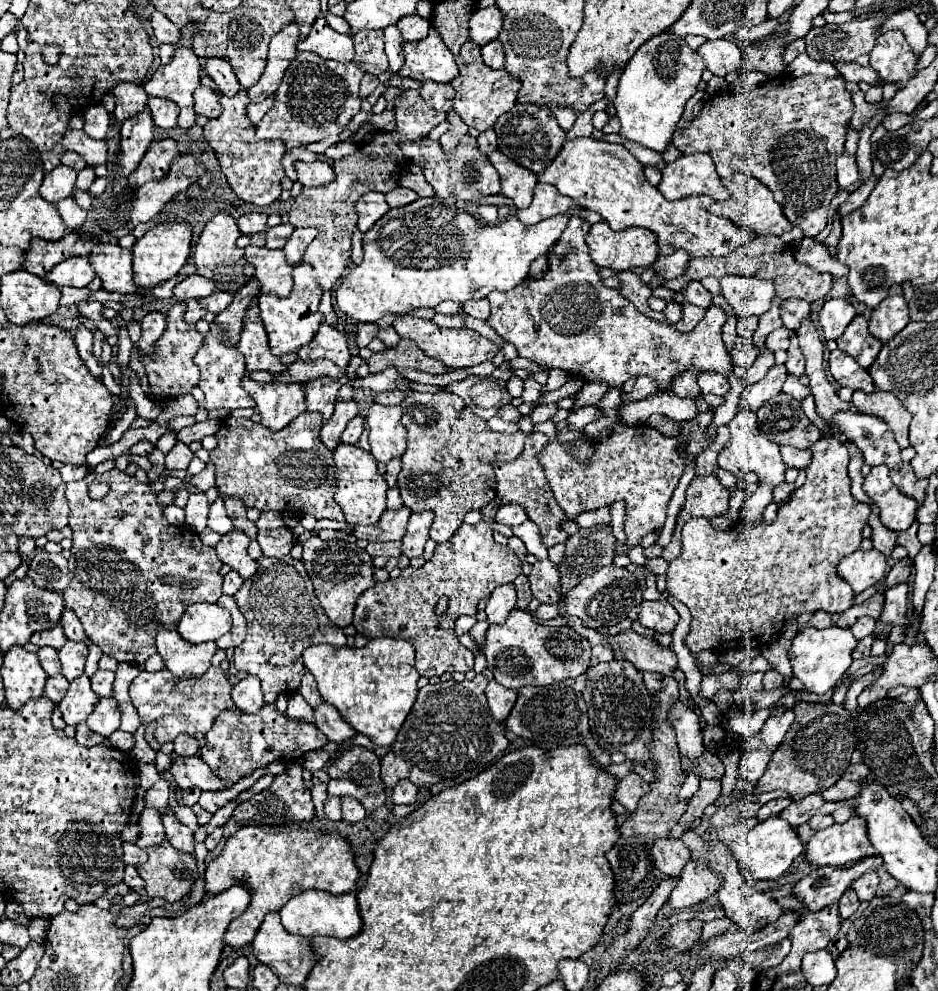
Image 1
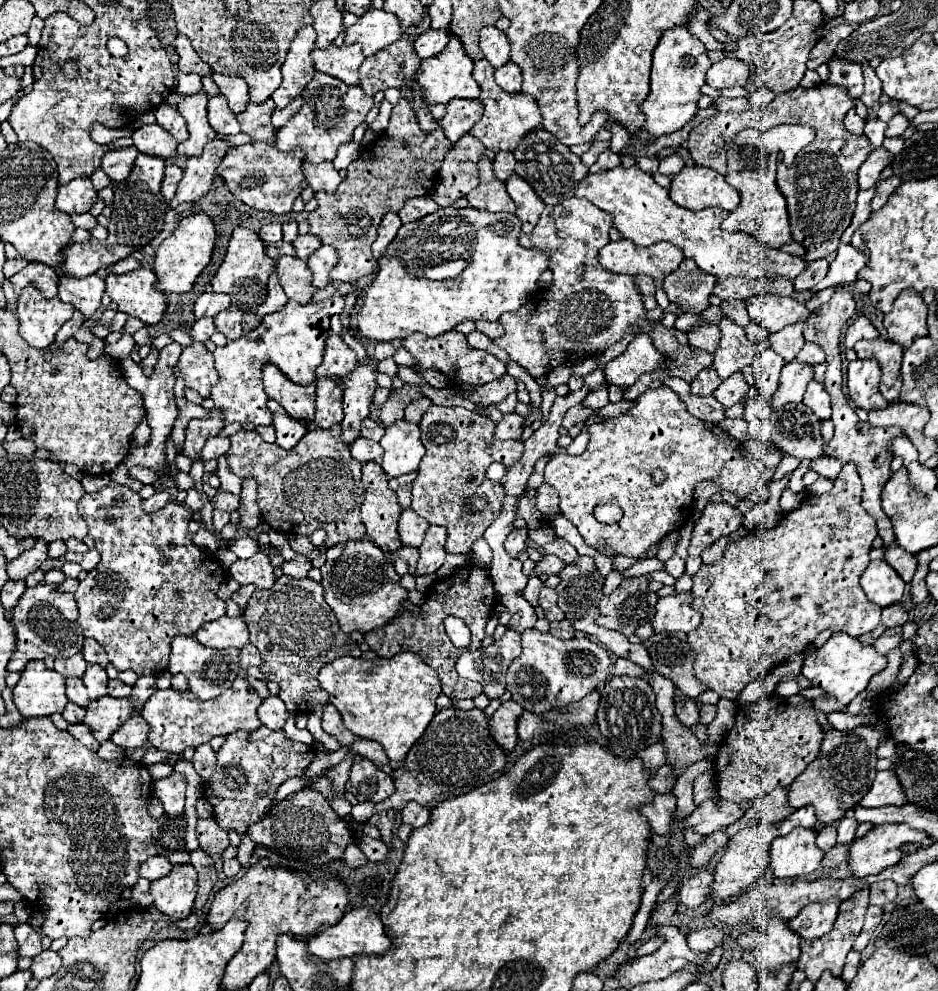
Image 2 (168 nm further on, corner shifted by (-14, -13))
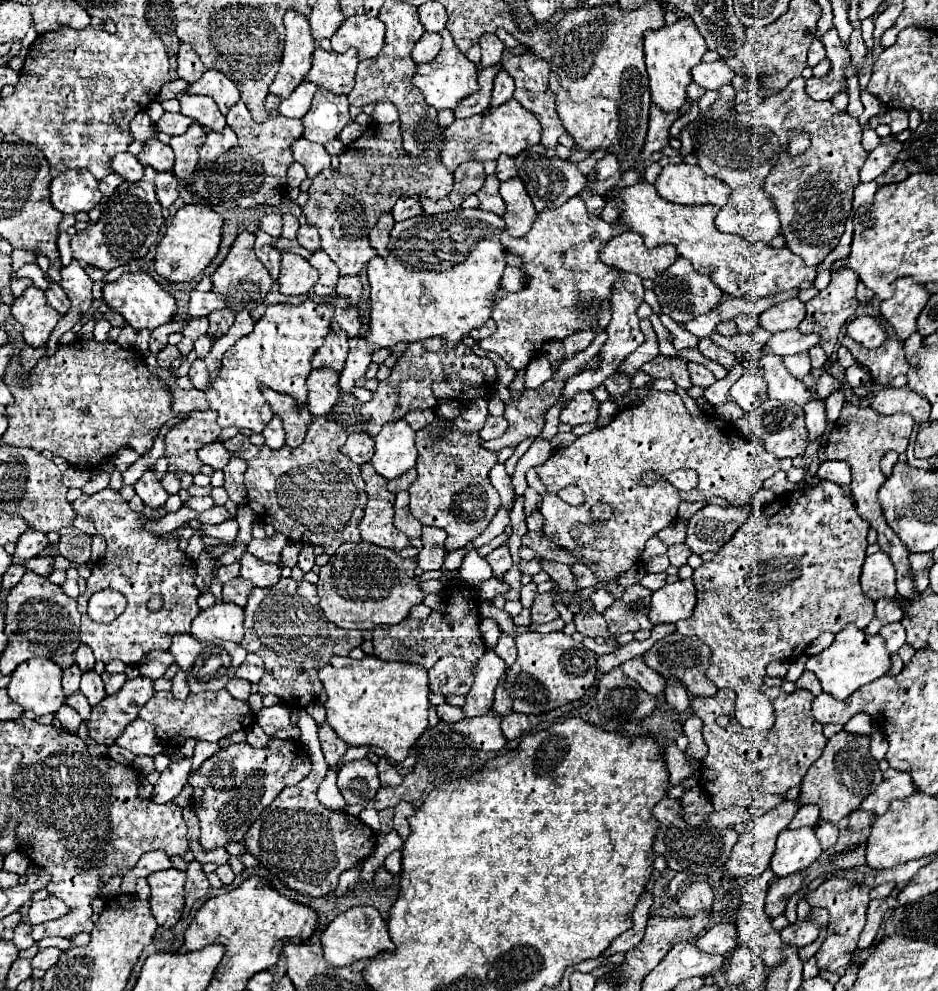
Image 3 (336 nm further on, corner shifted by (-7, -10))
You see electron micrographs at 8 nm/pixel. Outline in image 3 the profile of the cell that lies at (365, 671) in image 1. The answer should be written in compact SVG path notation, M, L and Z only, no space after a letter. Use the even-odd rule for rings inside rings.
M366 655L356 661L352 657L332 657L320 671L320 681L328 695L328 725L338 737L352 747L380 747L394 761L404 761L410 747L428 727L428 675L420 665L382 661Z

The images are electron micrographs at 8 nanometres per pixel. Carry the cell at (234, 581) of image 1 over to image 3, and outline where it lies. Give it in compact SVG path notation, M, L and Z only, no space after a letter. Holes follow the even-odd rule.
M240 577L232 579L222 585L222 601L230 601L240 607L246 607L246 601L248 601L248 595L252 589L254 589L252 581L244 581Z

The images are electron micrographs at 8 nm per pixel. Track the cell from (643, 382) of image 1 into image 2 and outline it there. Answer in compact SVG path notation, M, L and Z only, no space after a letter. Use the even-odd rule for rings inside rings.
M661 386L657 390L647 390L641 394L633 408L617 418L607 418L603 422L591 424L589 428L589 444L587 450L579 456L571 454L555 454L545 466L545 482L557 490L559 510L561 514L579 530L589 546L597 546L605 542L615 554L621 556L645 556L653 544L657 544L671 530L677 530L685 524L689 506L693 502L693 490L703 480L715 480L725 490L735 492L739 498L747 498L757 486L763 486L765 466L759 460L743 460L733 442L721 440L713 434L711 428L693 414L687 412L685 404L677 398L677 394ZM663 470L665 480L661 484L653 482L651 472ZM613 502L623 510L623 518L617 524L603 524L593 516L597 504Z

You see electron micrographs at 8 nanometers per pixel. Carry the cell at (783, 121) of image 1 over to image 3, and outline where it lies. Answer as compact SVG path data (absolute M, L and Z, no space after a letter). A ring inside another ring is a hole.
M796 77L784 91L766 97L754 111L736 119L768 129L804 129L810 135L810 147L796 157L788 155L789 137L779 138L782 156L766 177L764 193L780 215L780 233L786 237L786 247L800 255L806 265L820 265L840 243L852 211L852 193L860 183L858 173L868 155L860 143L862 129L858 121L846 111L836 109L832 101L814 101L804 95L804 77Z

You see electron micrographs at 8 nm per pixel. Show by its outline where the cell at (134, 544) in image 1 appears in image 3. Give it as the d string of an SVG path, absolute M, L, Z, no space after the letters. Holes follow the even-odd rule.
M104 489L90 497L76 499L72 507L76 515L92 519L98 533L102 533L108 543L106 555L94 565L92 575L86 581L86 593L78 597L78 611L82 613L80 641L94 651L96 659L104 663L120 659L126 665L136 665L154 649L170 649L172 635L190 631L192 619L200 613L200 607L196 605L200 591L194 585L194 561L178 549L178 541L166 541L164 537L142 529L142 525L148 523L146 517L134 513L114 489ZM100 589L116 589L128 599L126 611L108 625L92 621L86 613L90 595ZM152 595L162 595L164 599L164 607L158 613L150 613L146 609L146 603Z

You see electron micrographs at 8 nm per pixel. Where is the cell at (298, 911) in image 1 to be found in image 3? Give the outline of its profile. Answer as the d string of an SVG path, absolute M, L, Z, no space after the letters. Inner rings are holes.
M352 907L344 913L340 913L328 929L320 935L322 947L324 947L324 959L332 963L334 967L346 967L360 959L372 959L384 951L394 951L396 945L392 943L388 935L388 925L382 919L382 915L374 907Z

